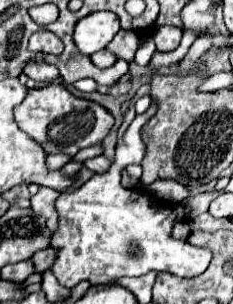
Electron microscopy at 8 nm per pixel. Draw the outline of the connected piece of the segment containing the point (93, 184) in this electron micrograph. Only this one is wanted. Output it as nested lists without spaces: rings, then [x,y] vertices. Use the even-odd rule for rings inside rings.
[[[152,101],[145,113],[135,117],[127,128],[122,142],[116,146],[115,158],[108,172],[94,174],[80,188],[76,188],[74,192],[64,192],[58,198],[56,210],[60,214],[60,222],[58,222],[60,226],[58,226],[56,234],[52,236],[52,246],[58,250],[58,258],[56,258],[56,264],[52,266],[52,272],[58,278],[60,286],[72,288],[80,280],[88,280],[90,284],[110,284],[114,278],[142,276],[150,270],[170,272],[176,276],[198,276],[208,268],[208,264],[212,260],[210,250],[194,248],[184,240],[172,238],[172,226],[176,222],[184,220],[184,216],[186,216],[182,204],[170,204],[164,200],[154,200],[142,188],[124,188],[120,184],[123,168],[130,164],[141,164],[145,154],[145,145],[141,138],[140,128],[155,114],[156,109],[157,104]]]

